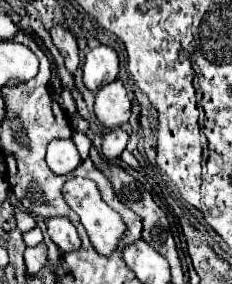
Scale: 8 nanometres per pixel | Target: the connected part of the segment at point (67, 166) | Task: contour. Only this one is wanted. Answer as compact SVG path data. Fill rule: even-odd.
M51 140L49 148L47 148L47 166L55 172L55 174L69 174L77 164L81 162L77 146L73 144L73 140Z

